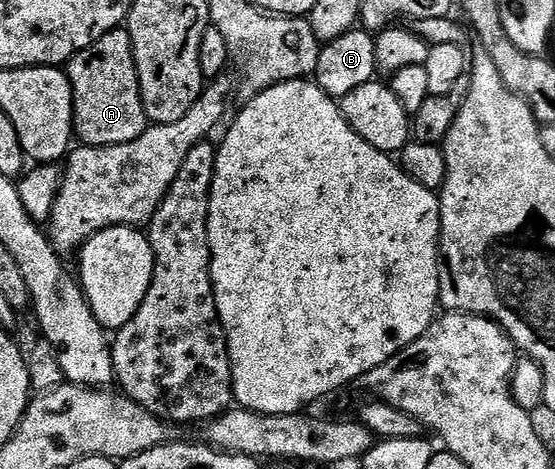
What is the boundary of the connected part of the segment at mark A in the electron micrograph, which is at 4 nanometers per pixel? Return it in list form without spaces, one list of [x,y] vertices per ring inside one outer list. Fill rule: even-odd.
[[[124,27],[103,34],[87,50],[76,52],[67,65],[69,85],[73,87],[73,131],[82,145],[90,148],[131,142],[145,133],[147,121],[133,47]]]

